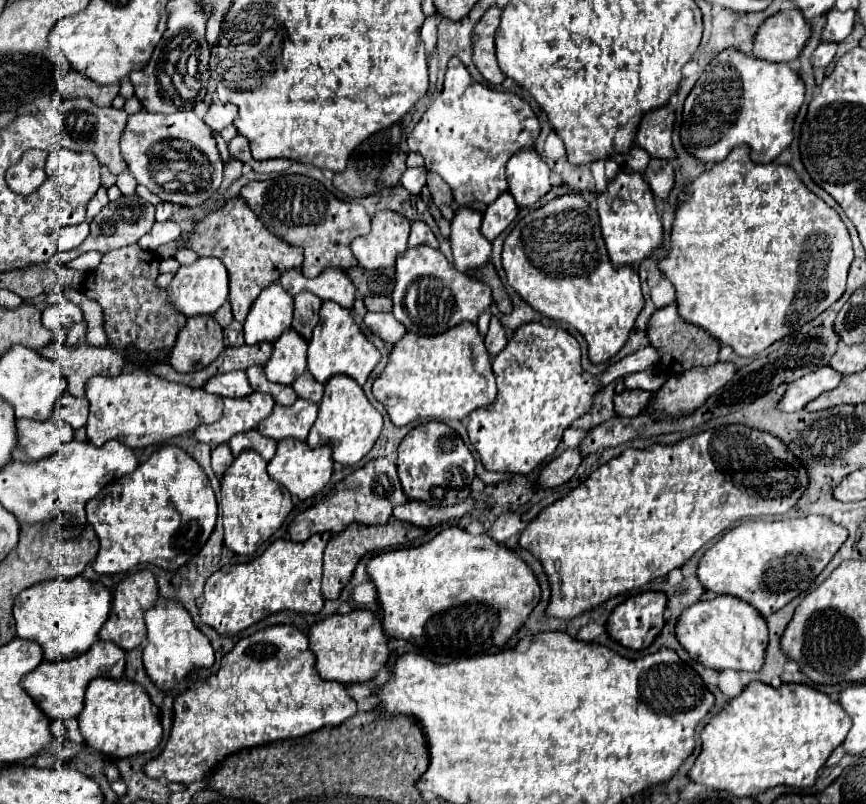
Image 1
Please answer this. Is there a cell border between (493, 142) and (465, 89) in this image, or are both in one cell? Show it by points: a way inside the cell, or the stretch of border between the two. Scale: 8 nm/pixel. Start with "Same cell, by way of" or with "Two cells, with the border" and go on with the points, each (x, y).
Same cell, by way of (491, 114)

